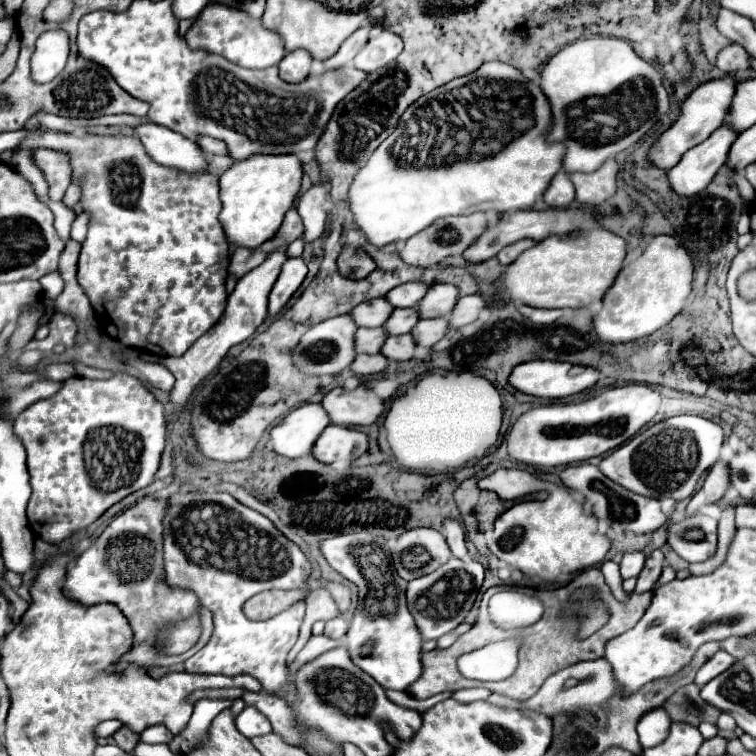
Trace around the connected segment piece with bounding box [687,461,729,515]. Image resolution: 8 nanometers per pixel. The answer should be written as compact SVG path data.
M717 461L709 469L703 487L691 497L691 501L687 505L687 515L695 513L701 505L717 503L723 497L723 493L725 493L727 487L729 487L729 471L727 471L727 465L723 461Z

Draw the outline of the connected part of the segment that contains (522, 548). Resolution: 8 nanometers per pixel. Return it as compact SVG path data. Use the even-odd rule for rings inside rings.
M557 487L545 501L521 501L497 517L495 529L487 539L489 549L509 565L529 577L555 581L557 575L577 573L601 563L611 549L611 541L597 533L597 519L573 501L569 491ZM591 543L591 547L587 547Z

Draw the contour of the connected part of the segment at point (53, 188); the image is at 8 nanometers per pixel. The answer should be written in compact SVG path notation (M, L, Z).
M38 149L33 153L33 160L47 177L49 197L53 201L61 201L65 189L71 185L71 161L69 155L51 149Z

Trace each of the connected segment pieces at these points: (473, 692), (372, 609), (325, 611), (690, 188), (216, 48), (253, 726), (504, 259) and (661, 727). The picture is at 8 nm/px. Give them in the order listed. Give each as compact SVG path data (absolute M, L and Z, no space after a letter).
M479 687L479 689L459 689L457 693L453 693L453 697L457 701L463 701L463 703L471 703L471 701L479 701L479 699L485 701L489 695L491 695L491 691L483 689L483 687Z
M365 531L335 535L321 541L321 553L337 573L359 587L359 605L345 635L351 661L369 673L383 689L405 691L423 673L421 635L407 609L407 581L397 575L385 543L385 537Z
M323 589L313 591L313 593L307 597L305 603L307 603L307 615L305 615L305 619L303 619L299 639L297 639L297 643L293 645L293 649L289 651L289 657L287 657L287 663L289 663L289 665L293 663L295 655L301 651L301 647L307 643L307 639L311 637L311 625L313 625L315 621L319 621L319 619L327 619L327 621L329 621L329 619L337 617L337 605L335 605L335 601L331 599L331 595L329 595L327 591L323 591Z
M721 125L709 139L705 139L701 145L689 149L683 159L669 169L669 181L671 187L679 195L697 195L711 183L717 169L727 161L729 149L739 137L739 131L735 131L729 125Z
M207 3L207 7L195 17L193 25L187 29L185 39L193 51L221 55L245 69L267 69L279 65L279 61L287 53L279 33L267 29L261 19L253 19L249 13L235 7L227 7L223 3Z
M247 705L239 715L237 715L237 729L245 737L257 737L257 735L267 735L271 733L271 723L267 721L265 715L261 715L255 707Z
M521 239L521 241L511 243L511 245L507 245L505 249L501 249L499 255L497 255L497 259L501 261L501 265L511 265L525 249L531 249L533 245L535 245L533 239Z
M663 707L651 709L649 713L645 713L637 723L637 735L639 735L641 747L647 749L653 745L659 745L669 733L669 725L671 725L671 719L667 717Z

